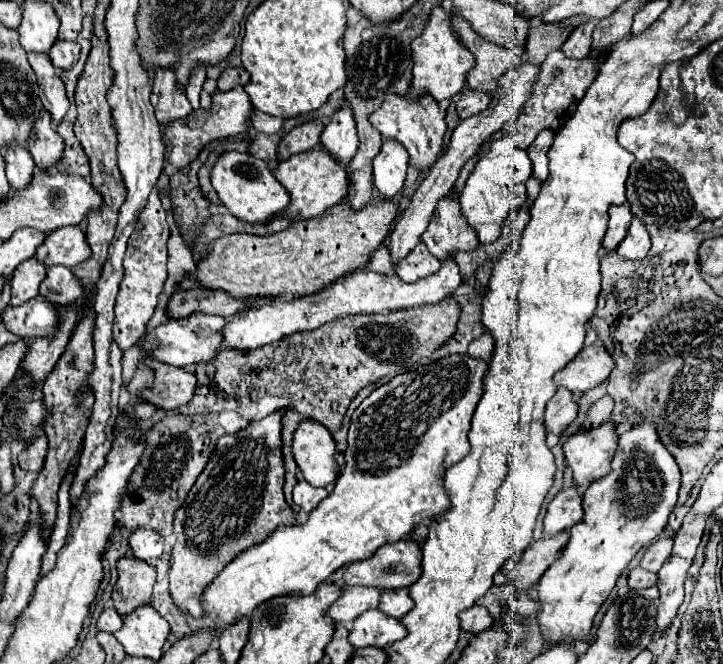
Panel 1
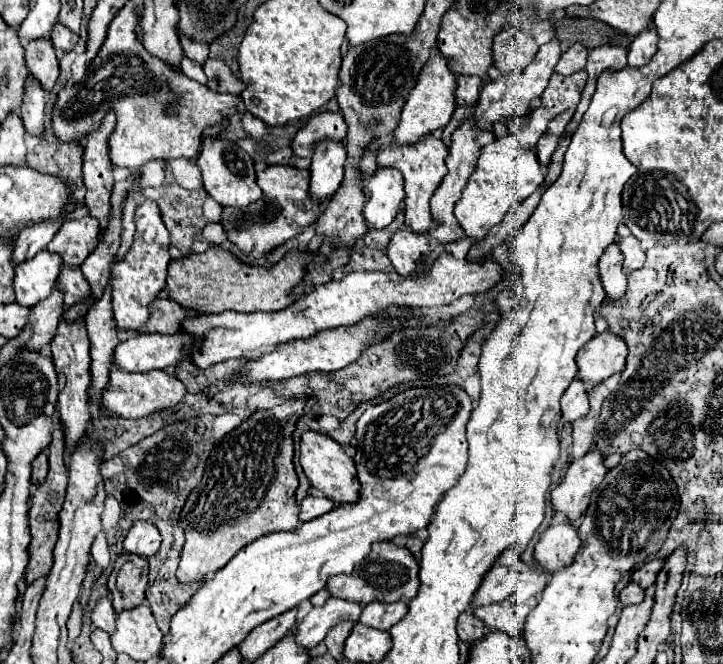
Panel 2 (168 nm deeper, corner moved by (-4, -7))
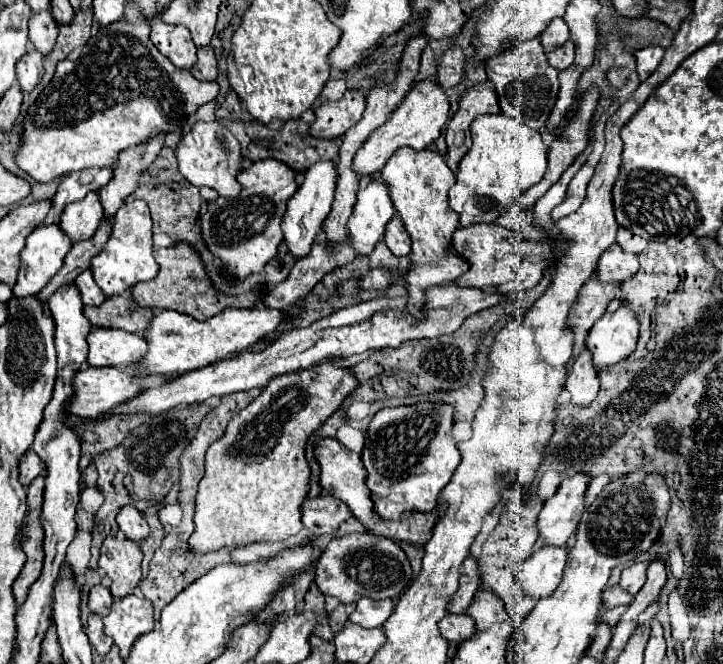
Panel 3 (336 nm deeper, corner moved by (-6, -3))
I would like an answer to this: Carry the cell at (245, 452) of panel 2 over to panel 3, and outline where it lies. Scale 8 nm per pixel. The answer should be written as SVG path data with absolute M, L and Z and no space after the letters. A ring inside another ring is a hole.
M320 363L306 371L272 379L260 397L256 397L246 409L236 413L230 419L226 433L218 441L214 441L206 453L206 473L196 495L196 529L188 539L190 551L194 551L196 555L204 555L224 547L238 549L252 543L276 543L298 535L298 531L302 529L300 505L308 495L310 479L310 467L304 457L306 441L312 431L316 431L356 387L358 381L350 373L350 369L334 367L332 363Z

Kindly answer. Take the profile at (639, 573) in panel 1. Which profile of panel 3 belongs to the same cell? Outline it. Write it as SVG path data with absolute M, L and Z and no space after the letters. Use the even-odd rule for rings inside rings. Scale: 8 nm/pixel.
M610 587L604 591L604 611L612 609L612 607L618 607L618 605L630 605L632 603L632 595L628 591L622 591L622 587Z

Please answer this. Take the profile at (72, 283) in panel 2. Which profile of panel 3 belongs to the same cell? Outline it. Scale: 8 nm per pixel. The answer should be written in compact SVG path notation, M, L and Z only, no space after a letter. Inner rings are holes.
M90 269L82 271L82 275L78 275L76 287L80 291L80 297L82 297L82 303L84 305L100 305L106 299L102 295L102 289L94 283L94 277L92 277L92 271Z

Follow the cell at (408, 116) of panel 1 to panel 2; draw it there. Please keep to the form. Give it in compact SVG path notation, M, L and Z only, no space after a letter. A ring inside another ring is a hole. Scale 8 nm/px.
M432 135L424 137L422 143L414 143L414 145L404 145L400 149L392 149L392 147L384 147L378 151L378 167L392 167L398 169L404 177L404 215L406 215L406 225L414 231L414 233L428 233L432 229L438 227L438 223L434 221L432 213L430 213L430 197L436 191L436 187L440 185L440 181L446 175L446 165L444 159L448 155L448 149L444 147L444 143L440 139L434 139Z

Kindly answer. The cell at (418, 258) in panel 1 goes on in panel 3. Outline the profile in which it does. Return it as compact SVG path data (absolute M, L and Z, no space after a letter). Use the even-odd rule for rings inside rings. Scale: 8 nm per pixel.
M394 217L388 225L386 225L386 237L384 237L386 245L390 247L390 251L398 257L408 257L410 255L410 235L404 229L402 219Z

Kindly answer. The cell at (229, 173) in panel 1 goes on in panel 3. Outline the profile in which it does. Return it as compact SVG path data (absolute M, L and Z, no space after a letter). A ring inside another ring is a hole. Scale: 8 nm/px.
M196 121L190 131L182 133L180 145L178 145L178 169L180 173L196 187L212 187L222 197L236 197L242 191L242 185L238 183L238 173L242 171L242 151L238 139L218 121Z

